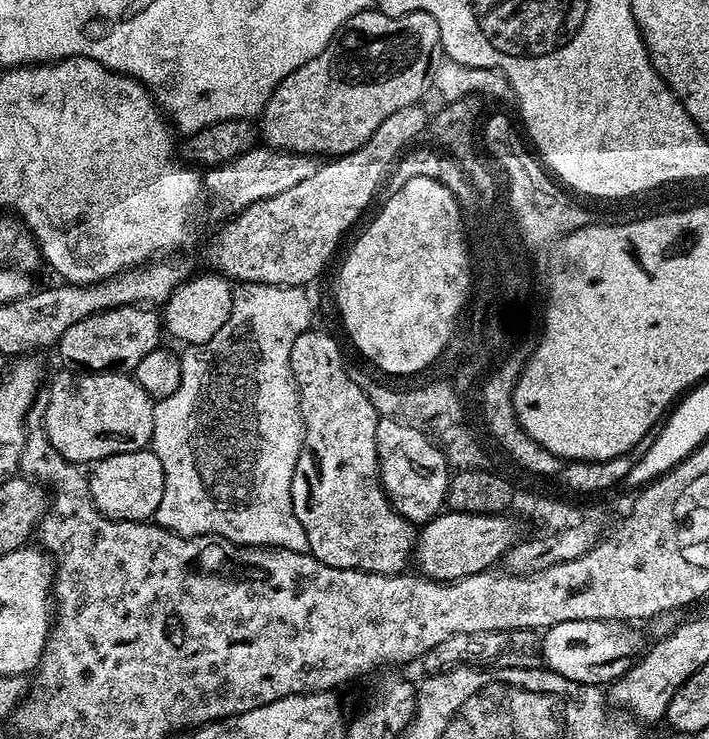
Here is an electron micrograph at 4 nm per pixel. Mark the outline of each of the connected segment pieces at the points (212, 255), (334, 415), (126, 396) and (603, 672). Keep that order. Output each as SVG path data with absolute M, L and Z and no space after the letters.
M413 106L398 110L398 114L390 114L390 118L386 118L386 122L382 122L382 126L378 126L378 130L374 130L374 134L370 137L361 148L356 148L352 152L346 153L344 156L337 156L329 159L327 162L321 163L320 169L315 172L311 178L306 178L306 182L302 182L299 186L292 187L291 190L286 190L283 194L274 194L274 198L266 198L262 202L254 202L249 208L245 208L243 212L237 212L235 216L227 221L228 224L216 237L212 240L212 245L208 248L208 260L213 264L215 271L219 275L227 278L232 282L243 282L245 284L279 284L281 288L298 288L308 286L311 280L316 280L324 272L324 267L328 264L328 259L336 252L336 247L340 244L340 239L344 236L344 231L359 218L364 212L364 207L372 200L372 195L376 192L376 187L380 183L385 183L386 177L389 175L390 169L393 167L394 161L411 145L411 140L419 134L420 131L425 131L426 116L424 120L423 107Z
M315 330L303 332L294 342L290 362L292 363L292 373L296 379L296 389L300 391L300 414L304 422L304 449L300 452L300 457L296 463L296 473L292 479L292 509L298 518L298 522L302 522L302 530L306 530L308 552L318 562L342 570L377 572L383 576L403 573L407 569L404 567L410 564L416 551L418 532L406 517L400 516L396 512L392 503L388 501L388 496L384 493L384 485L380 482L380 459L376 453L376 421L378 419L376 407L369 402L363 390L352 380L349 365L344 365L344 356L340 353L340 348L336 345L334 337L327 336L324 332L315 332Z
M60 370L52 380L48 405L42 408L42 423L62 458L88 466L114 454L147 449L152 443L155 413L153 400L131 375Z
M612 620L558 622L558 626L543 633L543 667L579 684L611 685L612 681L632 667L645 647L643 638L632 628L635 627L631 623Z

